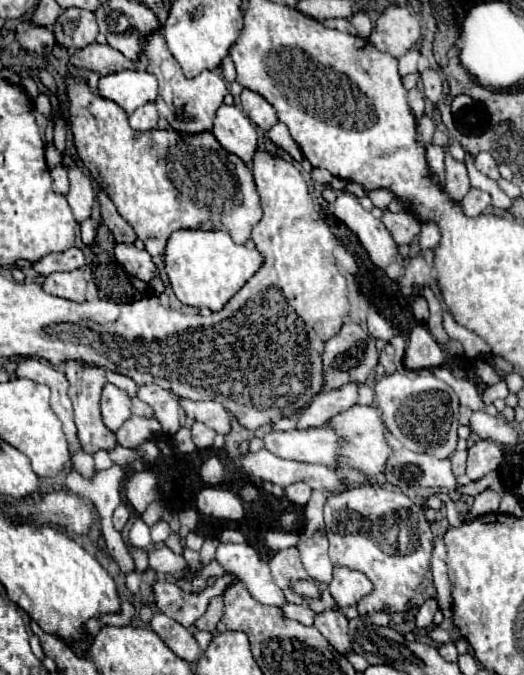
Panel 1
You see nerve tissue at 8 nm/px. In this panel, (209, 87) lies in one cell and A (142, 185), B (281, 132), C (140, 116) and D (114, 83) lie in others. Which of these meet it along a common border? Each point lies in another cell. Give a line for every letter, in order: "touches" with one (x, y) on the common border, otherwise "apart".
A: touches (188, 134)
B: apart
C: touches (157, 110)
D: touches (157, 81)

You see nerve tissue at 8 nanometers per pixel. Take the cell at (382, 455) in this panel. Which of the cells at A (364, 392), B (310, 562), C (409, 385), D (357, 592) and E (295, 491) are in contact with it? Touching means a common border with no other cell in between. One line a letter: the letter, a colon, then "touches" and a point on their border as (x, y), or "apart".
A: touches (365, 405)
B: apart
C: touches (381, 416)
D: apart
E: apart

